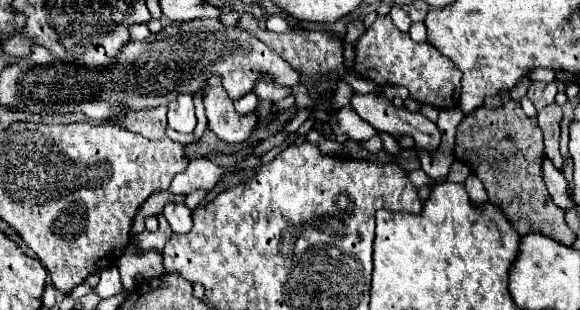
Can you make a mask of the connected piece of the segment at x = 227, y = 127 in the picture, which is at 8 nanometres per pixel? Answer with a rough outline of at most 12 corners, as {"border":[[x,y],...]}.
{"border":[[204,86],[208,128],[228,144],[248,140],[256,114],[240,116],[222,86]]}

